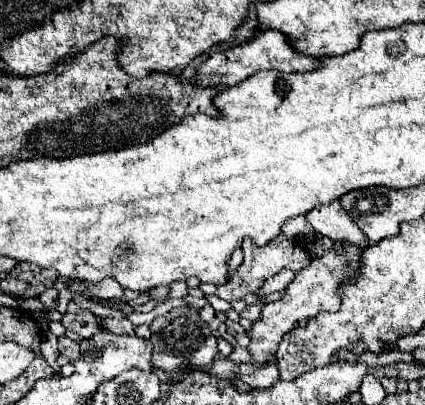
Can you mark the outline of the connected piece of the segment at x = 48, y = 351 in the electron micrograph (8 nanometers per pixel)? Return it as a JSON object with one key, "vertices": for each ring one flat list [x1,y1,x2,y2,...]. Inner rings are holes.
{"vertices":[[46,335,44,341,42,341,42,355,50,361,50,367,60,373,60,367,56,365,56,357,58,357,58,343,56,343,56,337,54,335]]}

